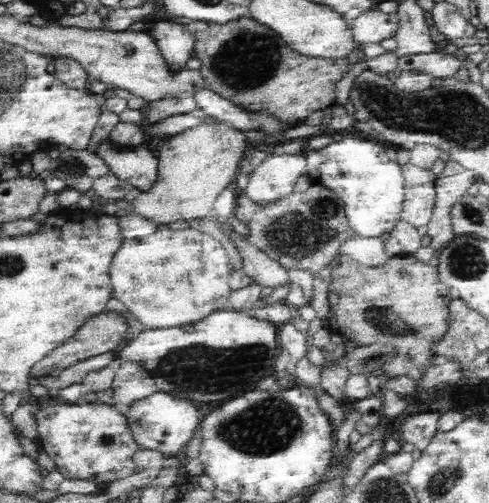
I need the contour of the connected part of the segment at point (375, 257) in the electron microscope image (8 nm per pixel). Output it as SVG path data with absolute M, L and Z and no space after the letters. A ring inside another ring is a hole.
M356 234L340 243L338 257L341 256L350 256L364 265L380 265L390 257L380 237L360 237Z

